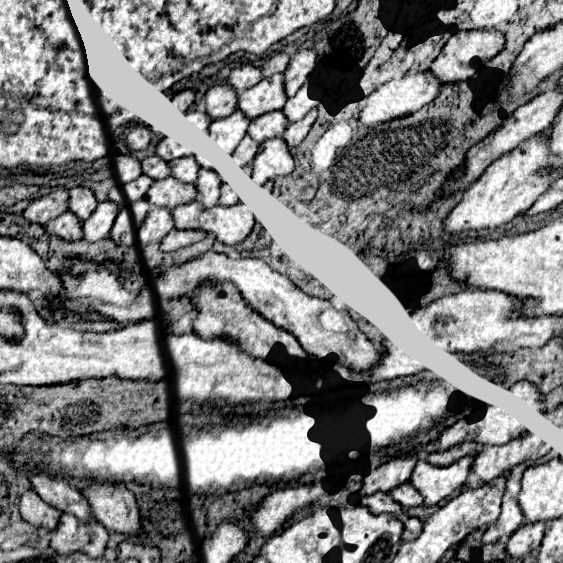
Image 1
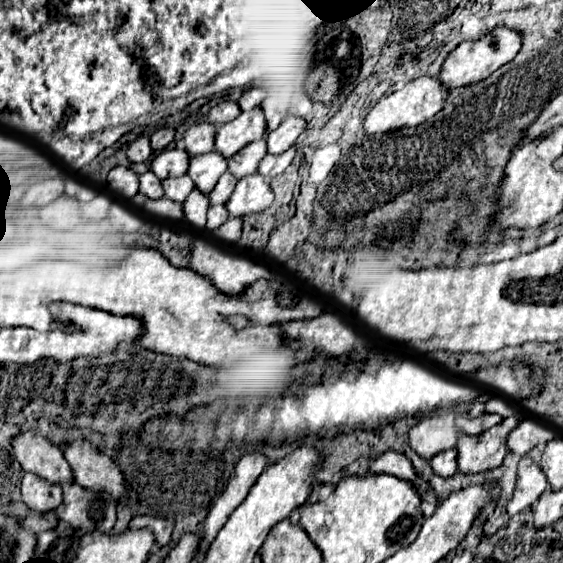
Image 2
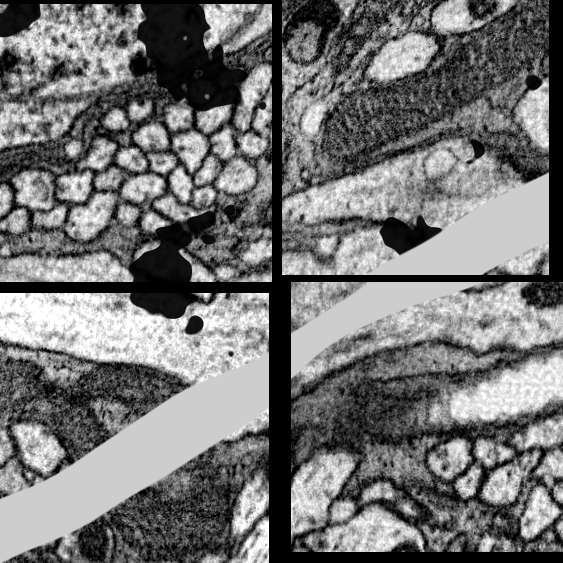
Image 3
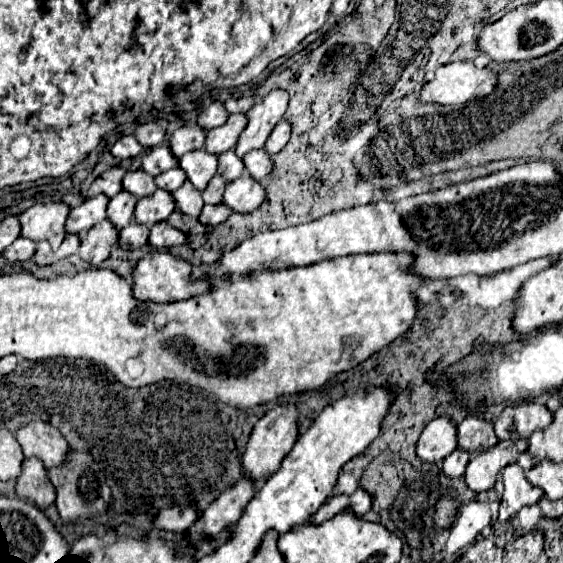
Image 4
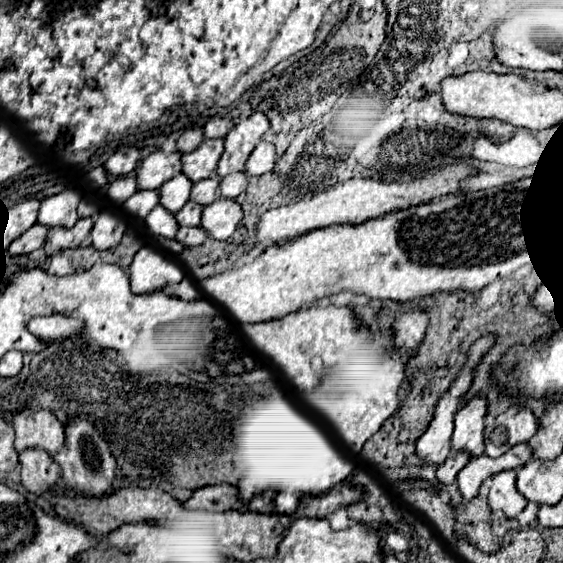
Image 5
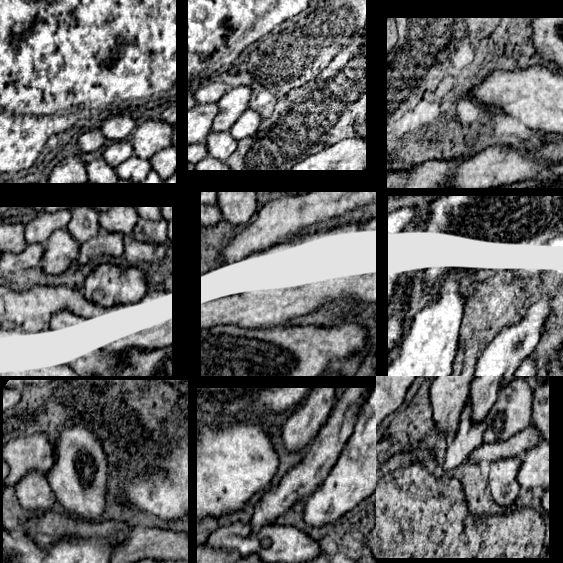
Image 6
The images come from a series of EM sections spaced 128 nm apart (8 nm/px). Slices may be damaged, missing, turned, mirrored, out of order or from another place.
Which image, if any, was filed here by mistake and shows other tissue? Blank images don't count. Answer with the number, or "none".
none

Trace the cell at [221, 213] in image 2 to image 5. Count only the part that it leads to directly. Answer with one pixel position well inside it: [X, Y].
[192, 236]

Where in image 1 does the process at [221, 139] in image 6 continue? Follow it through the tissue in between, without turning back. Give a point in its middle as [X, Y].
[298, 131]

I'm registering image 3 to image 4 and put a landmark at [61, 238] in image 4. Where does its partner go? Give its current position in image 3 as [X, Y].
[39, 218]

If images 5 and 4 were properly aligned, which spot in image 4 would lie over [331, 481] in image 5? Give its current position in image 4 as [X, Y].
[315, 497]

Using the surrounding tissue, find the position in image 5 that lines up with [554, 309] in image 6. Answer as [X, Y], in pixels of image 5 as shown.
[531, 303]

